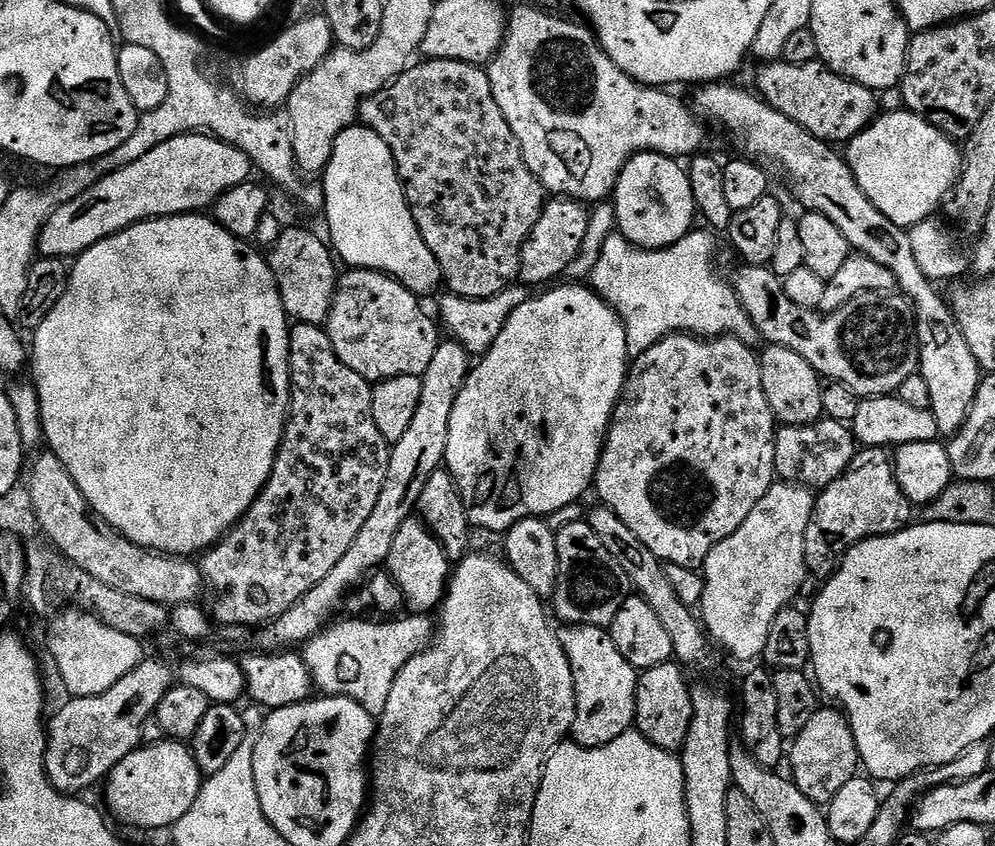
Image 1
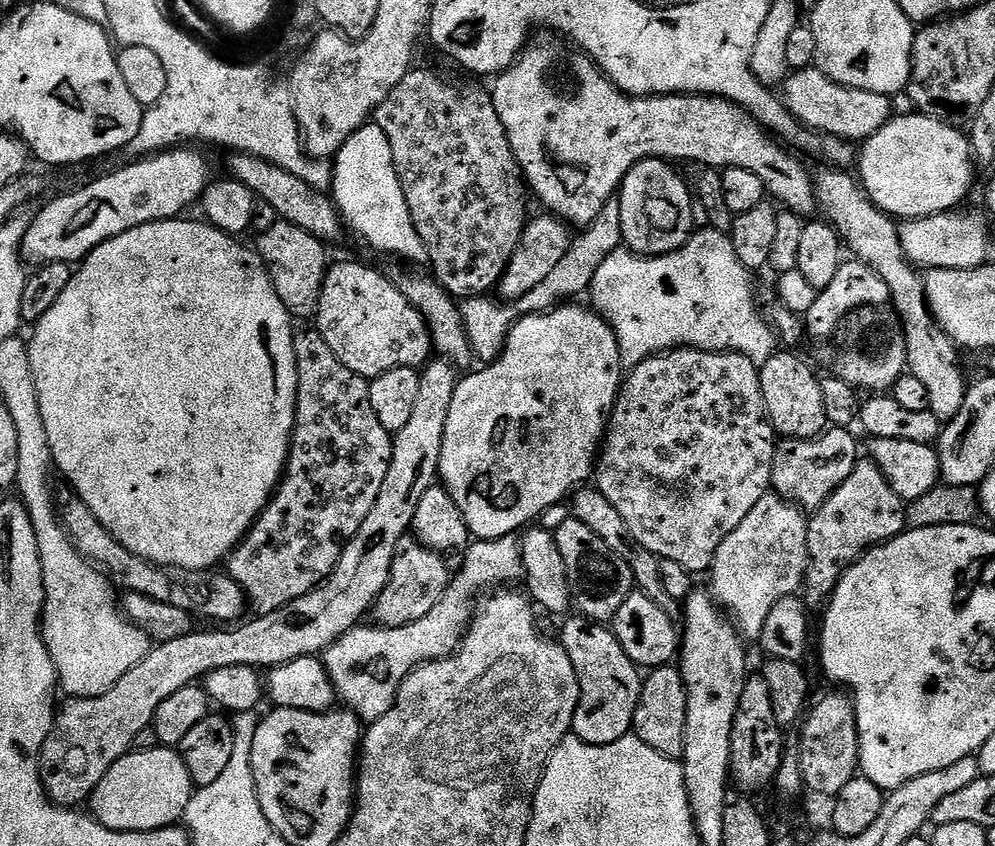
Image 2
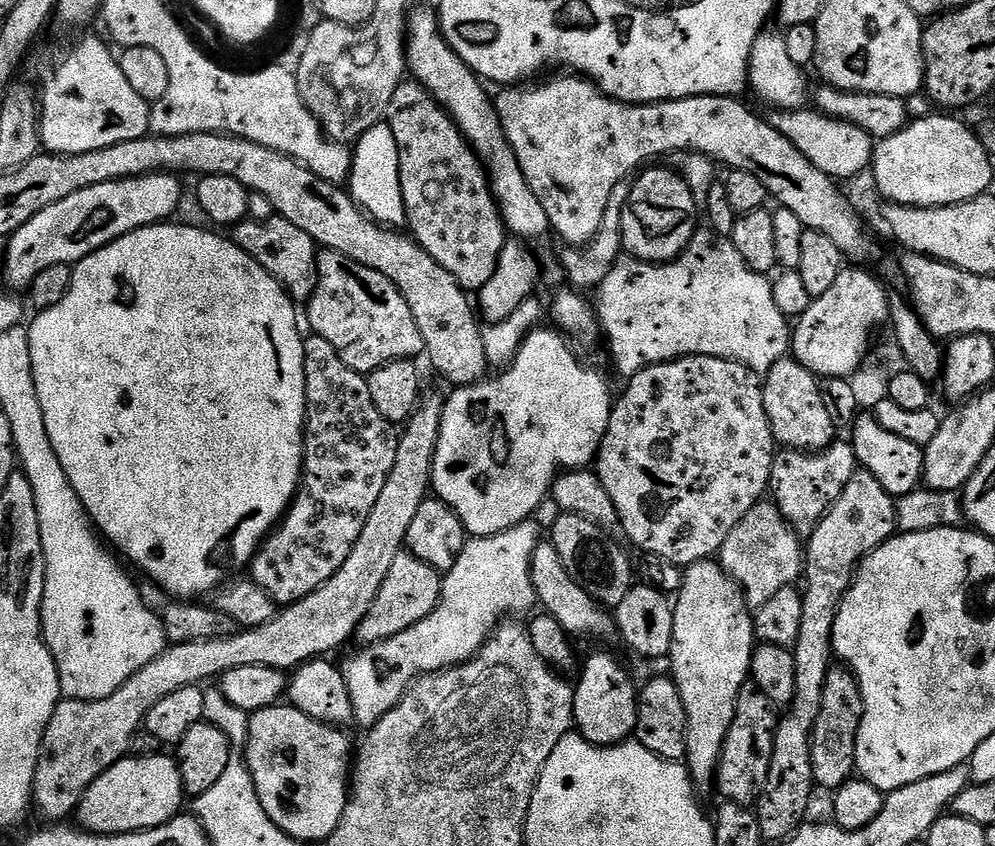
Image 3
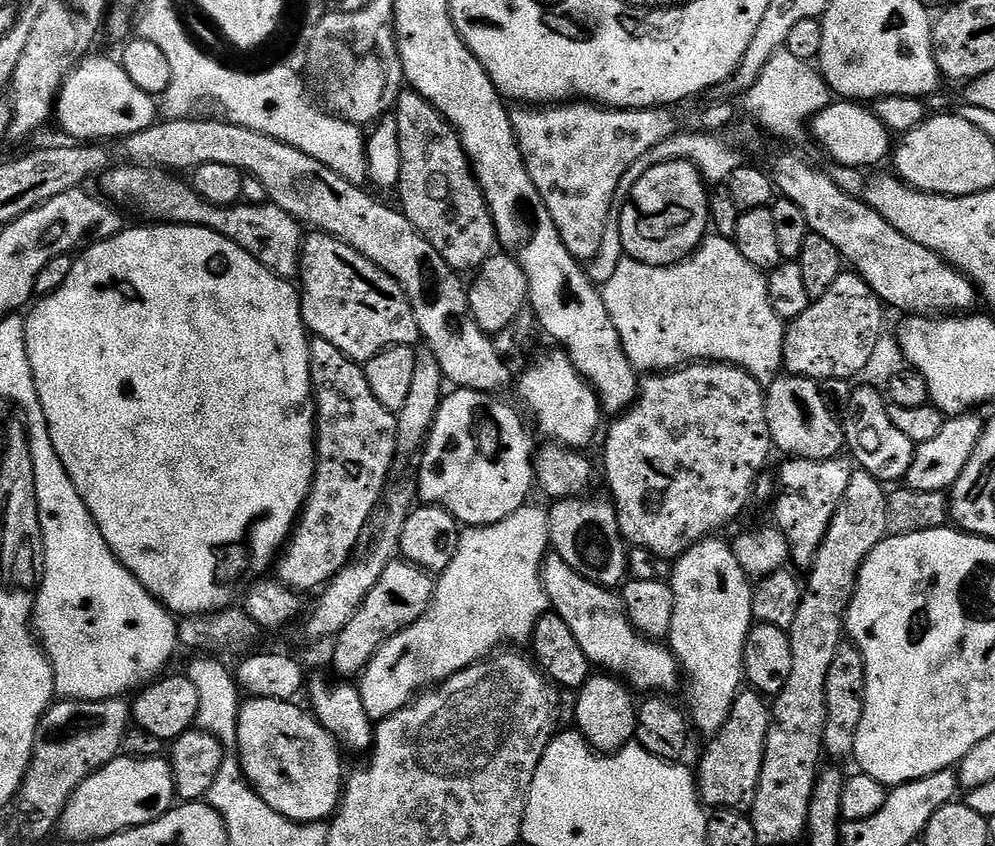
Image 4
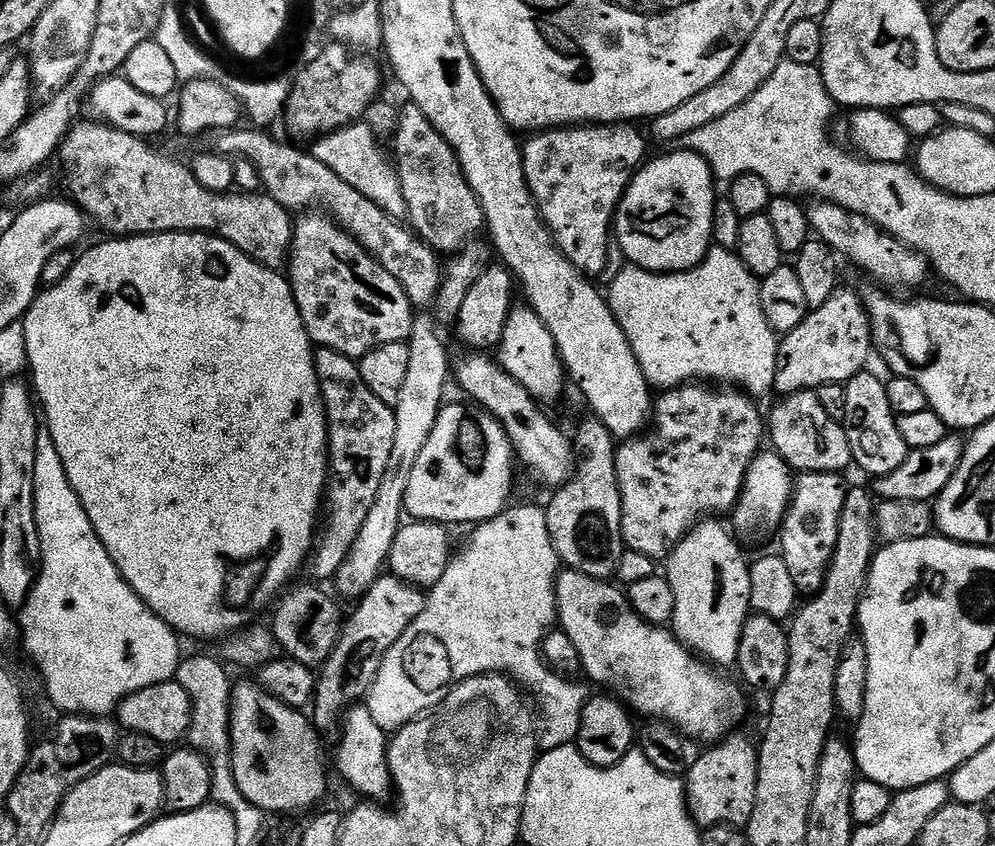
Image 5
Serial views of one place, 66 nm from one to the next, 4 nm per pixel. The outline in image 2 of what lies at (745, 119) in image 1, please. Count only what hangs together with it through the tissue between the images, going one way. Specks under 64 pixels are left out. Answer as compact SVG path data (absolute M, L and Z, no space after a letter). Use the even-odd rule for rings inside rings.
M828 166L825 169L825 172L821 176L817 175L814 180L822 212L824 208L823 215L839 232L847 251L855 259L870 266L870 270L874 270L874 274L878 274L882 282L890 286L891 307L895 308L904 323L904 337L908 350L907 371L912 372L914 378L919 378L926 386L930 394L928 411L933 412L941 422L952 420L954 414L962 410L962 402L968 393L969 381L964 380L964 368L960 365L962 352L944 332L942 326L937 324L931 309L928 308L924 277L918 271L917 265L908 259L900 241L897 221L868 197L851 171L841 170L835 166Z

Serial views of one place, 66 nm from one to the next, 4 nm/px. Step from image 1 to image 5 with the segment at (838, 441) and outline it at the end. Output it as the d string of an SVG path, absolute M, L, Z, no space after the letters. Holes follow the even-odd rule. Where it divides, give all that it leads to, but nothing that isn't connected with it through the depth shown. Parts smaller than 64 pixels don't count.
M801 472L795 477L788 512L780 524L778 537L779 551L794 578L797 593L815 594L824 584L838 542L840 515L848 497L844 479L839 472Z

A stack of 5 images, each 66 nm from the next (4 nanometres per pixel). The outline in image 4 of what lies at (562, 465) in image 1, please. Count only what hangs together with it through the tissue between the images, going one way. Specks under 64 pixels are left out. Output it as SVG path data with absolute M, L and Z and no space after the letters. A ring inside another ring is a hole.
M552 350L545 356L540 356L524 373L519 374L518 380L524 383L524 400L536 411L536 424L549 437L549 441L555 442L565 448L573 450L587 449L587 444L596 436L596 431L600 428L600 416L602 409L600 399L596 397L596 392L592 385L580 377L576 367L570 362L570 358L562 350ZM464 388L449 391L440 402L435 423L419 457L420 473L414 477L419 499L424 504L445 508L464 526L502 522L502 518L510 518L514 510L525 507L529 503L528 495L534 492L536 466L532 436L523 418L500 399Z

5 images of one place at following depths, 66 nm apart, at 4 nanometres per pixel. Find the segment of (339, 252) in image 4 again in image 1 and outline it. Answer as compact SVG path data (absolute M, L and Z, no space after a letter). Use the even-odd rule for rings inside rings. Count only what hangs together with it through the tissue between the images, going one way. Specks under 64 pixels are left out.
M353 268L345 271L337 279L336 293L332 309L328 315L326 331L334 346L334 354L370 382L379 382L399 376L423 376L426 366L434 359L434 350L438 350L442 332L436 329L434 321L428 317L421 301L409 288L404 288L399 280L393 280L384 272L374 272L365 268Z

